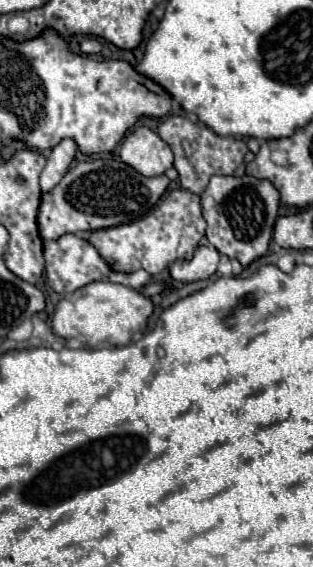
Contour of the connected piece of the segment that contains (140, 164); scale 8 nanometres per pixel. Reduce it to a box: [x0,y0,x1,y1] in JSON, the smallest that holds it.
[119,127,173,177]

